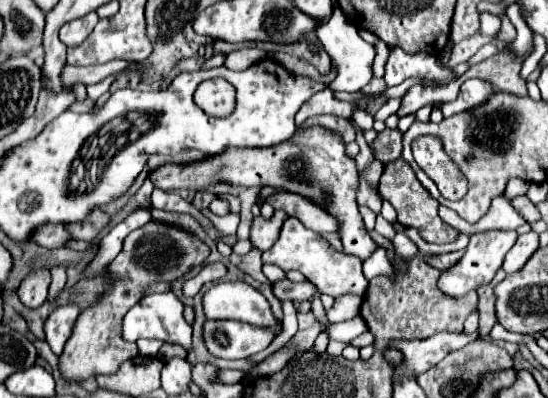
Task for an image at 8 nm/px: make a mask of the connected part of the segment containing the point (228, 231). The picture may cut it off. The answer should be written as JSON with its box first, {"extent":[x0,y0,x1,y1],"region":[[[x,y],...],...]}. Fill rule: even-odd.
{"extent":[201,207,240,237],"region":[[[207,207],[201,209],[201,215],[205,215],[205,217],[211,221],[211,225],[215,227],[215,231],[217,231],[221,237],[233,237],[233,235],[237,233],[237,225],[239,225],[240,222],[239,215],[230,212],[228,215],[225,215],[225,217],[217,217],[217,215],[213,215]]]}

